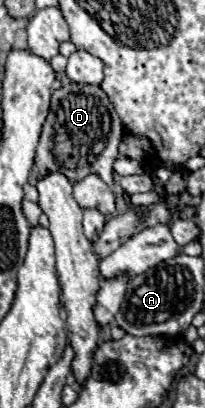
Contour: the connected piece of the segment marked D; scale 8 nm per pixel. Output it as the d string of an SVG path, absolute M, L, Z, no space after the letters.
M68 83L52 93L50 113L42 127L40 143L34 159L36 179L48 173L64 173L72 183L82 181L88 175L98 175L112 187L114 161L120 157L118 145L122 137L120 117L100 85Z

